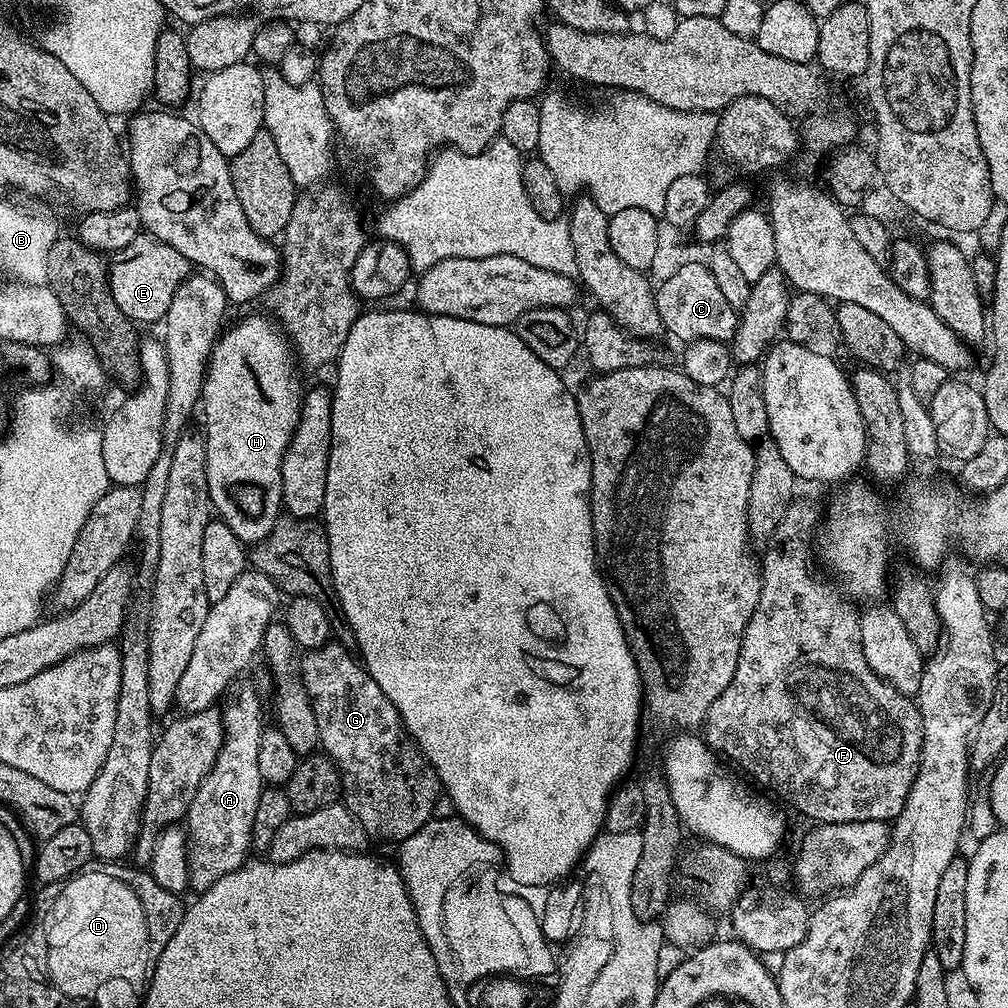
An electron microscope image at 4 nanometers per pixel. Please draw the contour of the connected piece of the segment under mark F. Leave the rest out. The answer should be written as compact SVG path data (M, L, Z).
M793 499L776 528L774 535L776 545L765 554L764 564L762 560L760 597L758 606L754 606L754 614L744 631L742 650L738 654L738 670L734 670L734 678L730 678L730 686L726 686L726 690L722 690L718 698L714 698L714 706L710 706L708 719L702 725L702 736L713 752L723 757L725 761L736 760L735 767L745 777L753 776L761 784L759 785L761 789L769 788L769 790L764 789L769 793L777 792L786 803L793 804L802 815L809 816L812 822L822 824L866 822L867 820L892 822L900 815L902 806L912 789L912 783L920 770L920 755L924 746L924 722L917 703L909 695L899 693L866 663L860 633L860 612L852 609L847 604L849 603L847 599L840 600L839 594L832 589L831 579L828 581L820 577L820 572L812 561L812 548L808 545L812 528L818 527L819 524L821 527L822 508L812 500Z

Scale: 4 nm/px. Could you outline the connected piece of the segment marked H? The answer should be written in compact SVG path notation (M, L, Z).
M271 315L244 316L233 328L225 327L220 335L216 337L216 344L212 348L212 356L208 359L208 373L204 376L204 389L200 392L200 404L202 412L204 408L204 428L202 435L206 446L206 482L208 483L208 499L212 501L215 515L238 534L238 538L245 546L261 544L274 530L277 520L281 519L284 499L282 498L282 458L292 441L294 430L298 426L300 417L300 402L302 399L302 387L300 388L300 376L296 373L298 369L298 357L279 323Z

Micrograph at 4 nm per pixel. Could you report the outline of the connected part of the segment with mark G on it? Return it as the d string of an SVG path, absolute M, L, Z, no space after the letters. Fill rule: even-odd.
M329 642L320 648L305 651L300 658L300 680L306 686L306 694L318 718L323 755L328 756L341 771L344 807L350 810L350 814L354 814L354 818L358 818L358 822L362 822L373 841L403 842L410 838L410 834L433 819L435 812L432 811L436 808L436 799L442 796L442 789L440 779L436 777L436 769L404 729L398 710L394 710L394 702L382 694L382 686L370 678L363 663L339 642Z

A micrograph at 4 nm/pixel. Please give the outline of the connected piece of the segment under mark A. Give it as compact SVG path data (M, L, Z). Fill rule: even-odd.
M238 688L231 693L232 701L222 708L222 750L210 774L206 774L202 786L197 790L186 817L188 882L193 889L196 887L197 893L214 886L218 878L226 878L226 874L243 868L252 848L254 810L258 810L258 798L262 791L258 774L258 746L262 731L260 696L252 688Z

